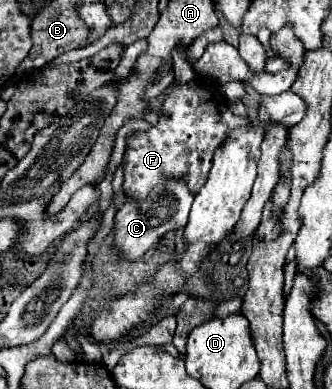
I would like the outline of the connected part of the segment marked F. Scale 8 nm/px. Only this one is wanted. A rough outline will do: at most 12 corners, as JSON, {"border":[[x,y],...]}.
{"border":[[215,81],[171,83],[123,155],[125,197],[205,185],[235,115]]}

